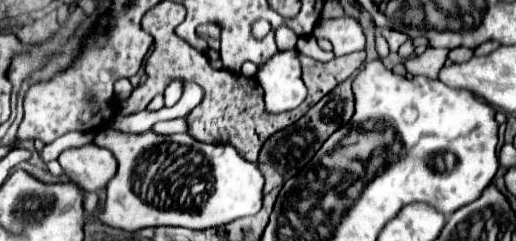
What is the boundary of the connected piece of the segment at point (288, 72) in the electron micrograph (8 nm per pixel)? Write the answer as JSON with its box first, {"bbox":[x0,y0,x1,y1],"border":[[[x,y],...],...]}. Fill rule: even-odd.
{"bbox":[256,51,306,113],"border":[[[278,51],[264,67],[258,67],[256,81],[264,89],[266,109],[270,113],[296,109],[306,97],[296,51]]]}

